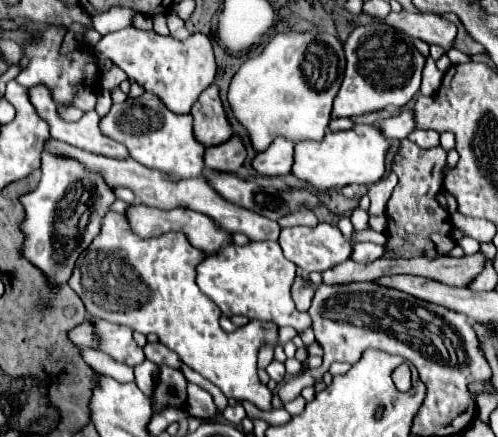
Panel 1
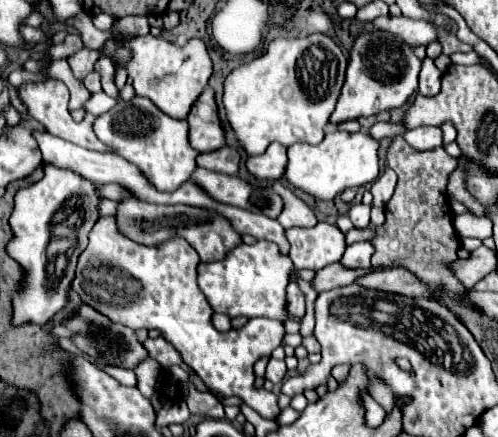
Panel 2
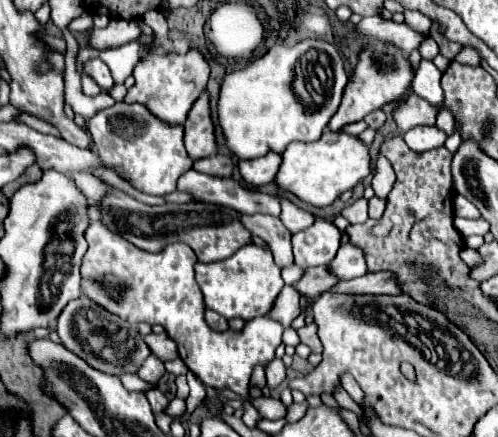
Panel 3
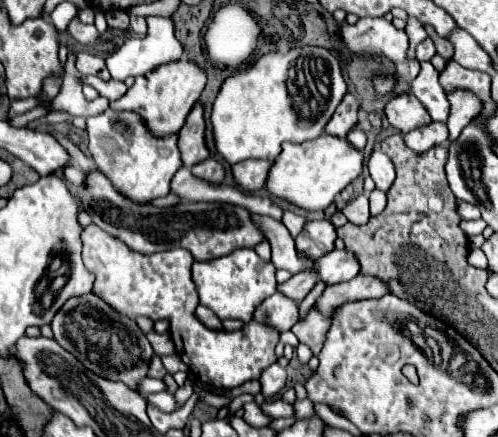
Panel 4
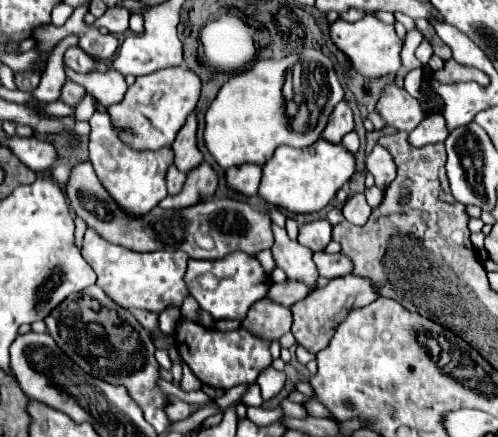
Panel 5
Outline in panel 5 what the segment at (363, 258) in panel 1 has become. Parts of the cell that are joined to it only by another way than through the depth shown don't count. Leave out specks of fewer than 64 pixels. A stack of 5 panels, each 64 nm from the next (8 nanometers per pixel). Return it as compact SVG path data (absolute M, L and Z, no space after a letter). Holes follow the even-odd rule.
M316 252L312 256L312 260L314 260L320 276L324 276L328 280L332 280L336 276L346 276L352 270L352 262L342 254L320 254L320 252Z

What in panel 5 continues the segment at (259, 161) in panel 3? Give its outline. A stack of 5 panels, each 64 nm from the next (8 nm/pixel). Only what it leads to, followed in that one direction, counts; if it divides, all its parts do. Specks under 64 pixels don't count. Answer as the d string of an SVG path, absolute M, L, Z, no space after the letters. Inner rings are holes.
M242 164L238 168L228 168L224 172L226 186L230 190L234 190L236 194L242 194L246 198L256 194L260 178L262 178L262 168L256 164Z

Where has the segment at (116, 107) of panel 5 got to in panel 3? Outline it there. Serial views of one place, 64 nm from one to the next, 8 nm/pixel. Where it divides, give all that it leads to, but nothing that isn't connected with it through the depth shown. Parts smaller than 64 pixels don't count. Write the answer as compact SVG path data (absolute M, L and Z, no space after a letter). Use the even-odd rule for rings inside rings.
M188 50L186 54L170 54L170 56L148 52L148 56L144 56L140 64L134 68L136 84L128 90L124 102L144 104L158 120L164 120L164 124L180 126L184 124L186 114L196 102L196 98L204 92L208 74L210 74L210 66L198 50Z

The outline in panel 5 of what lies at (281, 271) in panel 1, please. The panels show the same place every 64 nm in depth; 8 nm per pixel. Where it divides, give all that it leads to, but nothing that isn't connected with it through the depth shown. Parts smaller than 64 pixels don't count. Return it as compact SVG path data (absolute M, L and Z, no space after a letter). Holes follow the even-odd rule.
M232 252L224 260L188 260L188 268L184 274L184 282L188 286L188 292L198 300L206 312L212 314L212 318L232 318L232 320L244 320L248 308L256 302L262 300L270 288L270 276L262 270L260 262L254 256L248 256L244 252ZM204 272L210 272L218 278L218 286L214 290L204 290L200 286L200 276ZM198 278L198 284L196 284Z

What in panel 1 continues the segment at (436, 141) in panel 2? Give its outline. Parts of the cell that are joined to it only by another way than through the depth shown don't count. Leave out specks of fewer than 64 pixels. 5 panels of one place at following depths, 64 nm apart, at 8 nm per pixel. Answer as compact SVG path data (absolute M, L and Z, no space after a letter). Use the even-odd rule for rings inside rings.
M414 130L408 134L408 140L418 144L420 148L432 148L432 146L440 144L440 134L432 132L432 130Z

